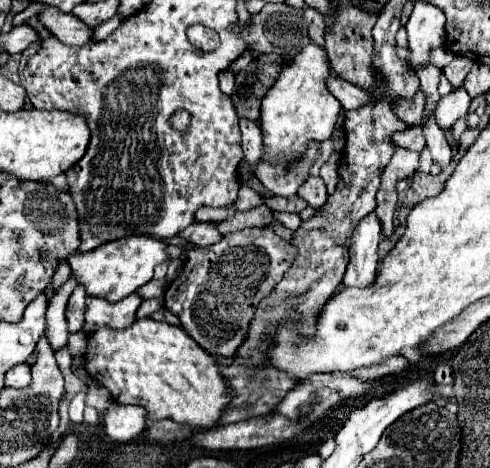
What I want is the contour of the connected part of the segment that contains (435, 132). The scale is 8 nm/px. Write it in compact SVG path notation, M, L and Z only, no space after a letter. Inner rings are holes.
M431 116L431 120L425 124L425 136L427 136L427 148L433 156L433 160L441 166L441 170L449 164L451 156L455 156L455 150L447 144L445 140L445 132L437 126L435 116Z

